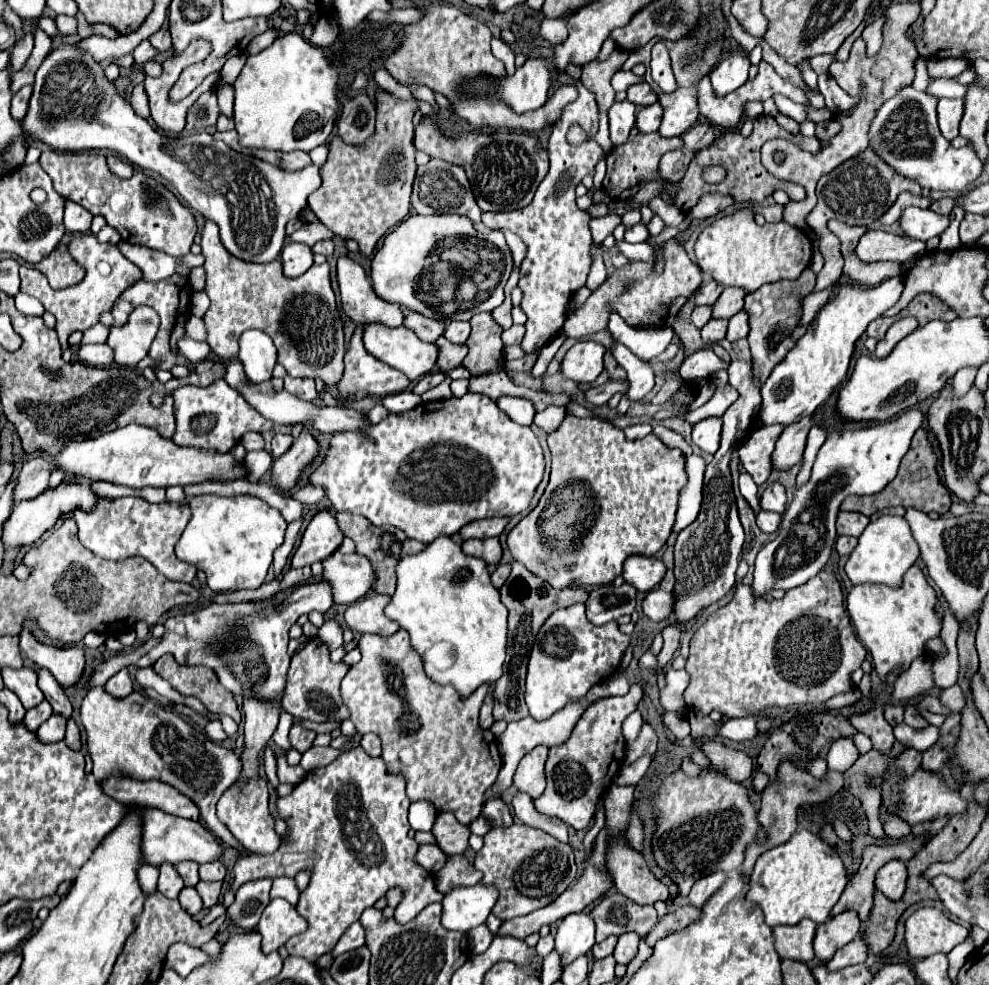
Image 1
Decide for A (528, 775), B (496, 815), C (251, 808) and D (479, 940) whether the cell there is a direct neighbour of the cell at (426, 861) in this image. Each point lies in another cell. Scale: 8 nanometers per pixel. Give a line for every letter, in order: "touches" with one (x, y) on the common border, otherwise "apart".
A: apart
B: apart
C: apart
D: apart

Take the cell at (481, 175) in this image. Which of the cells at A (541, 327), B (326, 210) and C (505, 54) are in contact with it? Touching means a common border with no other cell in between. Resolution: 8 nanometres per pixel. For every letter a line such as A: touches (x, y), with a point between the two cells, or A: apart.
A: touches (533, 194)
B: touches (413, 140)
C: apart

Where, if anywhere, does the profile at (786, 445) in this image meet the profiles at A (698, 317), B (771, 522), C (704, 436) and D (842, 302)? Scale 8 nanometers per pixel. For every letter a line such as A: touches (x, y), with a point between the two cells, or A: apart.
A: apart
B: apart
C: apart
D: touches (797, 421)

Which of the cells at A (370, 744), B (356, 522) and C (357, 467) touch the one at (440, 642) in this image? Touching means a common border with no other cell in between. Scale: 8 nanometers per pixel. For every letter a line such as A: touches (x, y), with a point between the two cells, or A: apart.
A: apart
B: touches (398, 563)
C: touches (438, 536)

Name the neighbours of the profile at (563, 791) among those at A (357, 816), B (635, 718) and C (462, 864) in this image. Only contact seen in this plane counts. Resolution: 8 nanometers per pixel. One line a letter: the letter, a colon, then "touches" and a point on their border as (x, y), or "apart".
A: apart
B: touches (622, 724)
C: apart

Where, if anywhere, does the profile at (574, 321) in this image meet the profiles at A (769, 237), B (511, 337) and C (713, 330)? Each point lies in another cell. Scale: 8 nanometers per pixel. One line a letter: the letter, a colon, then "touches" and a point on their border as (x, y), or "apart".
A: touches (700, 269)
B: apart
C: apart

